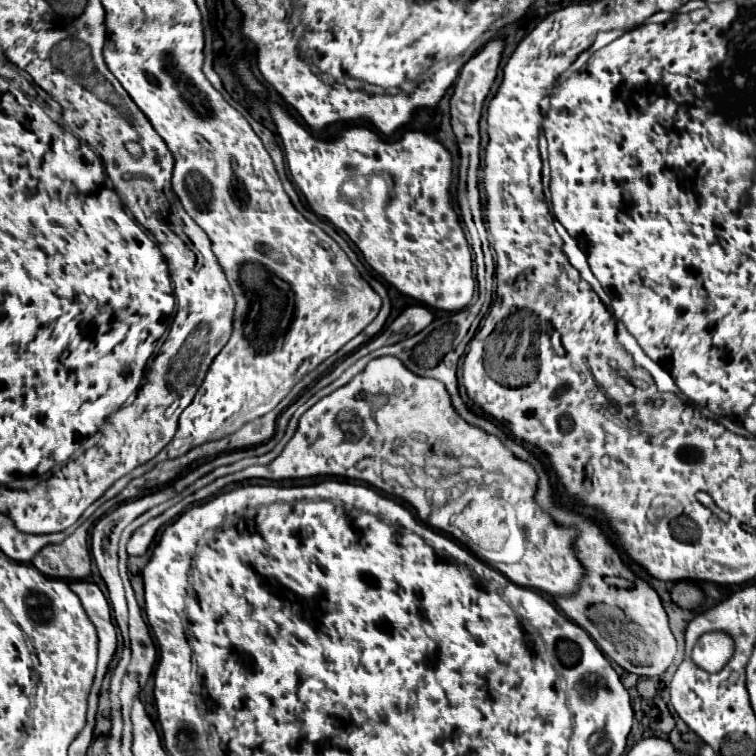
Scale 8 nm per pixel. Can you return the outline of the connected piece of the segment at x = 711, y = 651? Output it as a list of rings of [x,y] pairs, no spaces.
[[[706,632],[698,638],[692,660],[706,672],[718,672],[734,654],[734,640],[726,632]]]

